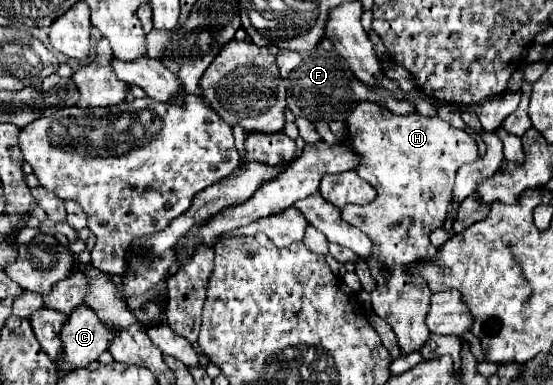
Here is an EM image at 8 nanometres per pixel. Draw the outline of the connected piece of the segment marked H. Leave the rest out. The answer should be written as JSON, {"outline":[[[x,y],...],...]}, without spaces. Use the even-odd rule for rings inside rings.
{"outline":[[[366,101],[348,113],[346,127],[348,143],[360,157],[356,173],[376,189],[376,199],[368,205],[346,205],[342,219],[366,233],[376,245],[366,259],[372,279],[376,281],[376,271],[382,265],[390,269],[390,279],[384,281],[380,277],[376,289],[370,293],[374,313],[394,329],[404,355],[420,351],[430,337],[424,319],[432,291],[422,277],[408,273],[408,265],[436,257],[438,249],[432,247],[430,233],[444,225],[456,169],[480,157],[478,143],[472,135],[452,127],[440,117],[424,117],[418,113],[400,117]]]}

